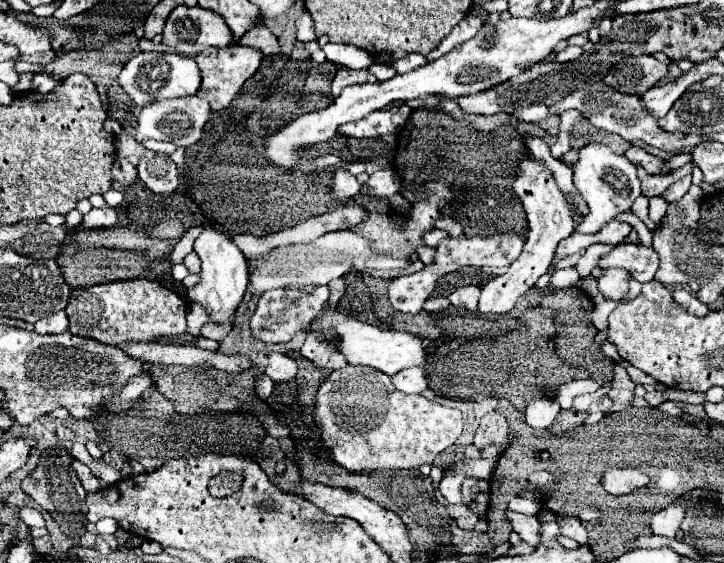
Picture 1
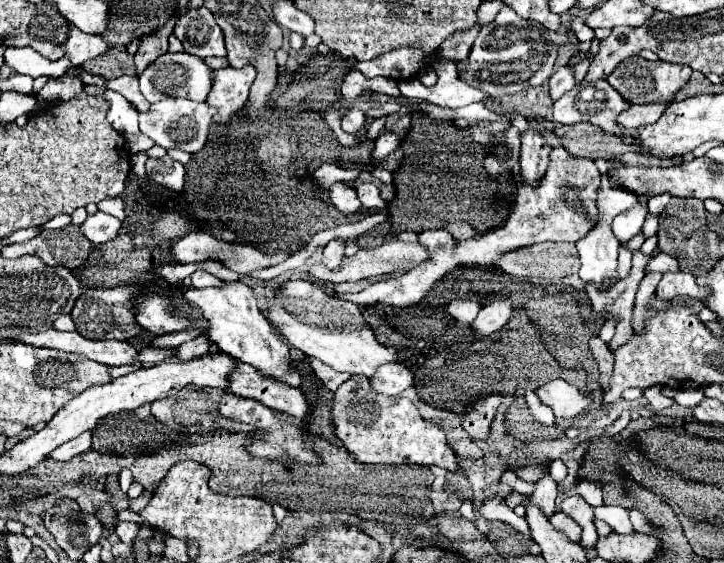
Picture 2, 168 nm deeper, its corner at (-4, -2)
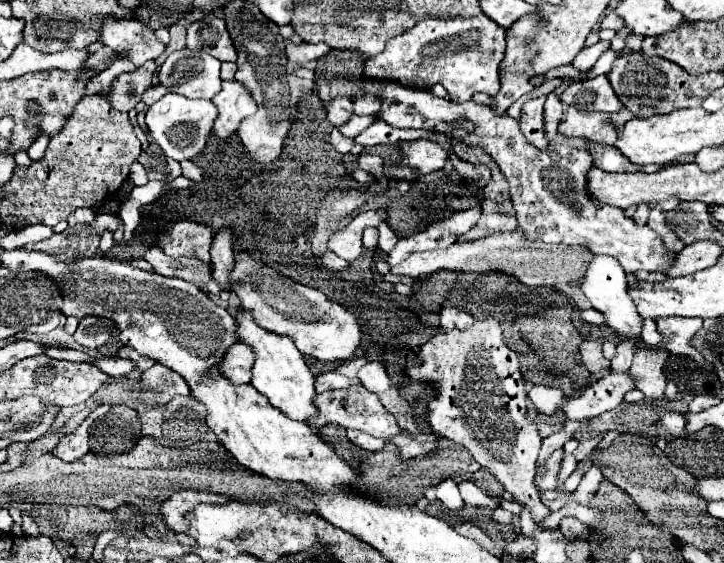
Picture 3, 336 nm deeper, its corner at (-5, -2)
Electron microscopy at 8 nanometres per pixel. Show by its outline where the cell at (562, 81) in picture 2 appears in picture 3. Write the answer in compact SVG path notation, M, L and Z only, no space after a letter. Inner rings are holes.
M550 93L544 105L544 133L548 135L548 143L556 139L562 115L564 115L564 109L562 109L560 99L554 93Z

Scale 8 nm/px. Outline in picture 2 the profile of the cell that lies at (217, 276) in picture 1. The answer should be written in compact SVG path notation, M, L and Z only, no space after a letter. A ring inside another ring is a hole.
M223 281L221 287L207 287L207 289L187 289L183 299L201 311L203 319L209 323L207 333L211 341L227 355L241 359L265 375L271 375L291 387L299 387L301 375L295 367L289 365L289 347L273 333L269 321L261 315L257 301L253 297L253 289L237 281Z

